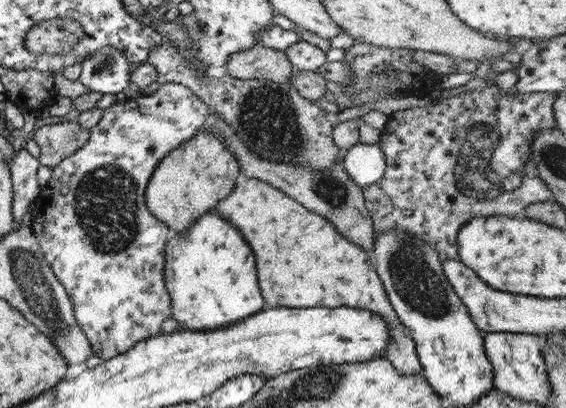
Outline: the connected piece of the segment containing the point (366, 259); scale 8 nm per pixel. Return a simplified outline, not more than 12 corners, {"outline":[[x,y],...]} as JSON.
{"outline":[[259,179],[212,214],[255,256],[273,307],[361,307],[386,360],[422,372],[374,268],[323,216]]}

